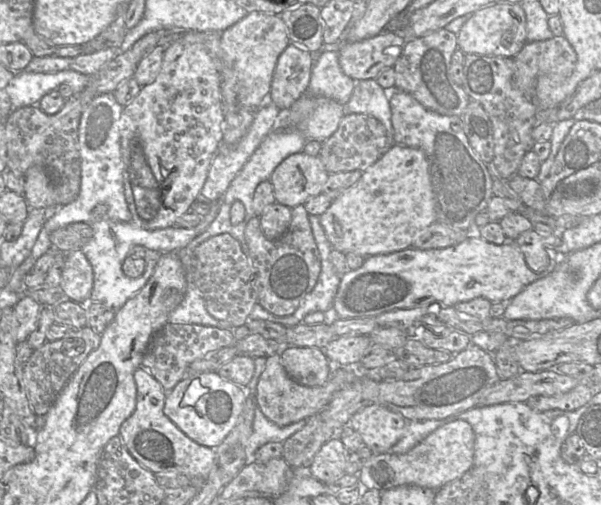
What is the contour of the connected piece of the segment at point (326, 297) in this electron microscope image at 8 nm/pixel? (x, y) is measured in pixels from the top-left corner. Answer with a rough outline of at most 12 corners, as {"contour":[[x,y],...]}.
{"contour":[[319,216],[308,218],[321,261],[317,283],[292,314],[276,316],[257,303],[249,319],[292,327],[311,312],[332,314],[340,275]]}

